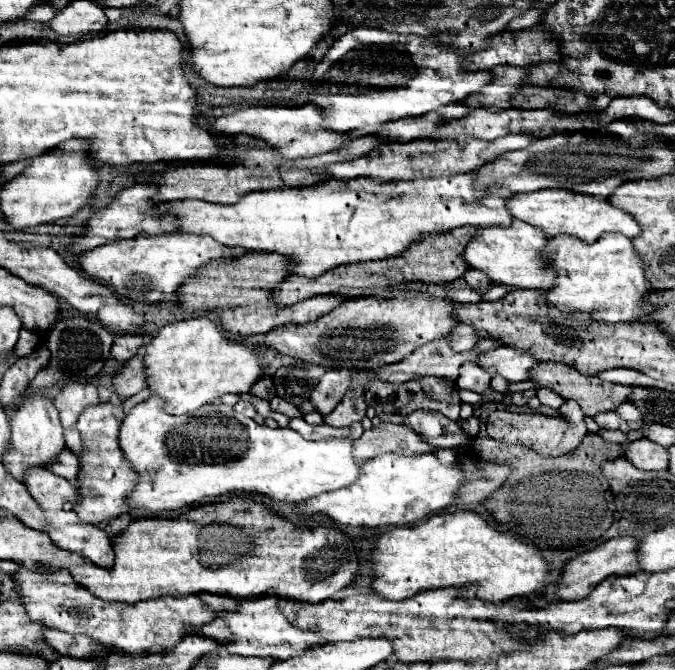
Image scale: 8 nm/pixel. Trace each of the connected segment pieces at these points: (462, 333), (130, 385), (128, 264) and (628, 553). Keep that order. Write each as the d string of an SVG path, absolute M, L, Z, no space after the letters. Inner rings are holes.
M456 324L448 336L450 336L450 344L454 344L454 352L470 350L480 340L478 336L474 336L474 328L464 324Z
M136 354L134 358L130 358L112 378L114 390L118 394L120 400L126 400L134 394L138 394L144 386L146 386L146 376L144 376L144 364L142 364L142 356Z
M160 234L160 236L138 236L134 240L114 240L106 246L94 248L90 252L86 252L80 258L80 268L92 278L98 280L106 286L112 286L114 292L126 300L132 302L166 302L174 298L176 288L190 276L196 274L196 270L200 266L204 266L210 260L230 260L230 258L238 258L242 256L246 250L242 248L226 248L222 244L218 244L216 240L212 240L210 236L196 236L196 234Z
M622 536L622 538L612 538L602 542L600 546L596 546L594 550L582 552L576 558L572 558L570 562L566 562L562 566L562 576L556 584L556 596L558 600L582 600L586 598L596 586L598 582L602 582L608 576L624 576L624 574L634 574L638 572L638 556L636 556L636 548L638 548L638 540L632 536Z

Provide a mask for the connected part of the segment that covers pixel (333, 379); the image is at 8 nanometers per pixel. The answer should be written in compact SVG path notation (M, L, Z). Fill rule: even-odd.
M328 370L318 386L312 390L310 394L310 402L316 408L316 412L320 414L328 414L336 408L336 404L342 400L344 396L344 376L336 370Z

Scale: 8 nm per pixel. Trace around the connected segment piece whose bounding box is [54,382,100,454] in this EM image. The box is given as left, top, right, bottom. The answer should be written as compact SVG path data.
M68 382L66 386L62 386L62 390L56 394L54 404L60 412L60 420L64 426L64 440L66 446L72 452L80 452L82 450L82 442L80 442L80 434L74 428L80 412L86 406L98 404L98 390L92 384L78 384L78 382Z

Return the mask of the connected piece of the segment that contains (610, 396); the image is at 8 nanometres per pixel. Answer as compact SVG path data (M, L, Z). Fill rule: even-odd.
M554 362L536 364L534 372L530 372L528 380L532 380L536 384L536 388L548 388L548 390L554 390L556 394L560 394L564 400L578 402L584 416L596 416L598 412L614 410L618 404L622 404L628 398L628 394L632 390L630 386L602 382L598 376L586 376L586 374L580 374L576 368L570 368L566 364L554 364Z

